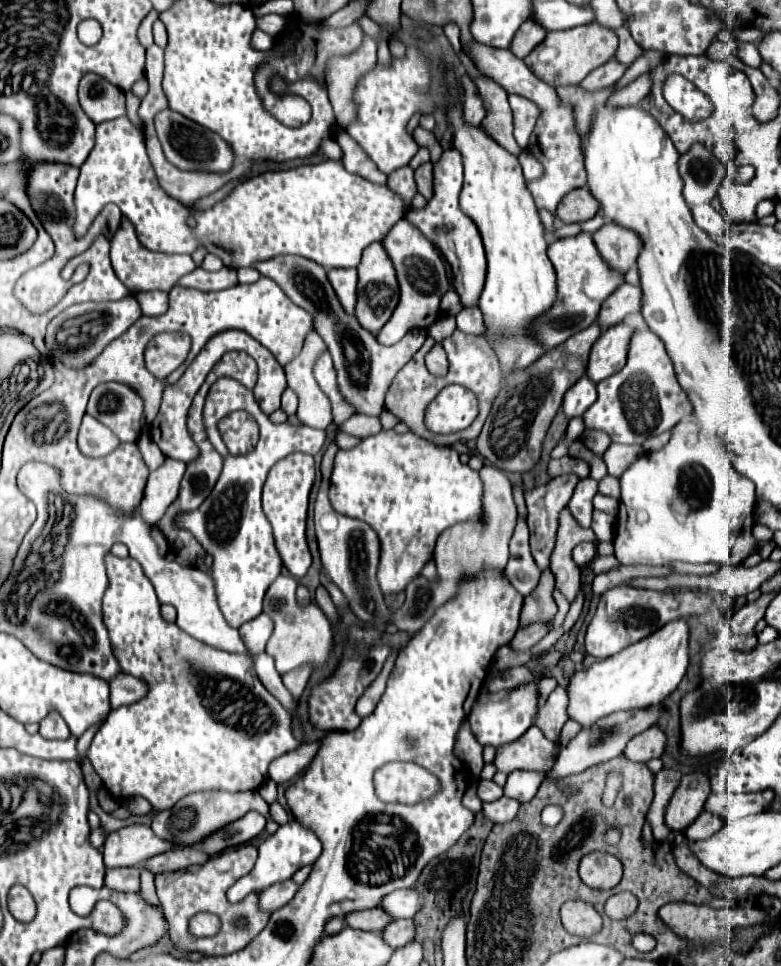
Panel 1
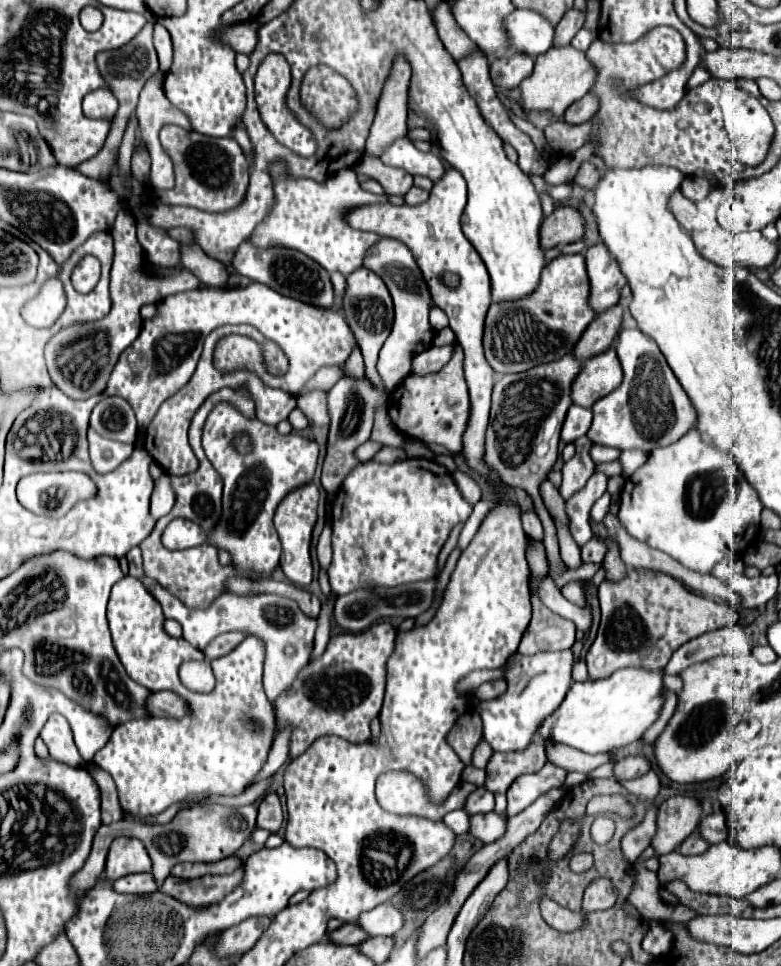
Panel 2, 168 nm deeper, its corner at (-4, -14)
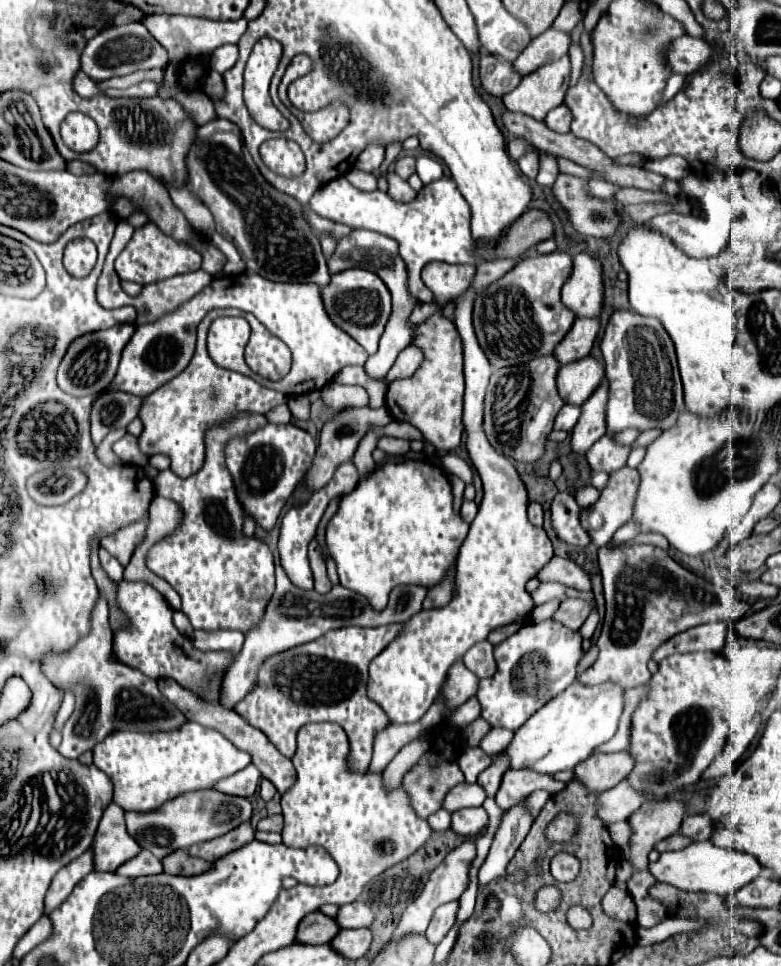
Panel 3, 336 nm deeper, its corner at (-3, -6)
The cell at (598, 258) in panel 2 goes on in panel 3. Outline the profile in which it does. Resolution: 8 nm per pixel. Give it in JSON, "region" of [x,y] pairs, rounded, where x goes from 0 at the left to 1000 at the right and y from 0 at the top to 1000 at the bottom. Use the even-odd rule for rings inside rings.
{"region":[[[754,262],[734,266],[731,287],[718,297],[718,312],[736,328],[764,328],[772,316],[770,272]]]}

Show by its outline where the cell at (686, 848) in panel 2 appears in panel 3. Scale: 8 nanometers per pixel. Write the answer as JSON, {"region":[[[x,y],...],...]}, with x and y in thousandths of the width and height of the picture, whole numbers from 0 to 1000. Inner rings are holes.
{"region":[[[859,864],[859,866],[854,866],[854,869],[849,869],[849,871],[844,871],[841,875],[839,875],[839,881],[844,881],[844,883],[851,883],[851,881],[869,881],[869,879],[875,879],[875,877],[880,877],[885,873],[885,869],[877,869],[875,864]]]}

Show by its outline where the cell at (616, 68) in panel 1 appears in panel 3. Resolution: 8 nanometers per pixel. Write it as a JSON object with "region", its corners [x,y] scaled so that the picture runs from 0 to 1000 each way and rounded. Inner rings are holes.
{"region":[[[716,109],[711,111],[708,115],[700,117],[700,121],[695,123],[695,127],[706,134],[706,136],[713,136],[713,138],[729,138],[729,127],[731,127],[731,117],[723,109]]]}

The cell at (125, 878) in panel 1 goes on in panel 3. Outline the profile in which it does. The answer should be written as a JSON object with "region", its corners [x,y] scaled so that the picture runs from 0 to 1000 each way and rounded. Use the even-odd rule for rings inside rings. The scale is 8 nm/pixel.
{"region":[[[181,879],[178,885],[173,885],[170,889],[165,889],[163,893],[157,893],[150,904],[152,906],[160,906],[160,908],[181,908],[181,906],[198,906],[198,904],[206,904],[209,898],[206,898],[206,891],[193,883],[193,881],[186,881]]]}

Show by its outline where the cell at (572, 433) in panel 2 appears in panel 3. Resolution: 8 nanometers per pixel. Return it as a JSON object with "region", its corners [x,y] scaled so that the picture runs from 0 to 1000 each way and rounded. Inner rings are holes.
{"region":[[[721,419],[718,425],[713,428],[711,432],[711,444],[718,444],[718,446],[731,446],[741,434],[744,425],[739,419]]]}

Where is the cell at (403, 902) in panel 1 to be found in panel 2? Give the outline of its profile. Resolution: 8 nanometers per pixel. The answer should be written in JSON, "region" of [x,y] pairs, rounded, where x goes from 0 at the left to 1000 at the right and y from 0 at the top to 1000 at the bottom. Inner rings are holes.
{"region":[[[492,935],[492,937],[484,937],[476,943],[469,943],[466,947],[461,947],[458,955],[476,970],[481,970],[481,968],[504,968],[515,962],[517,947],[502,935]]]}

